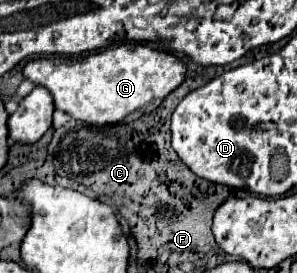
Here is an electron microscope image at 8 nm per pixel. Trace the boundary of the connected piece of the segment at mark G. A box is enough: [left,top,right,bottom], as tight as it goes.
[22,42,188,126]

